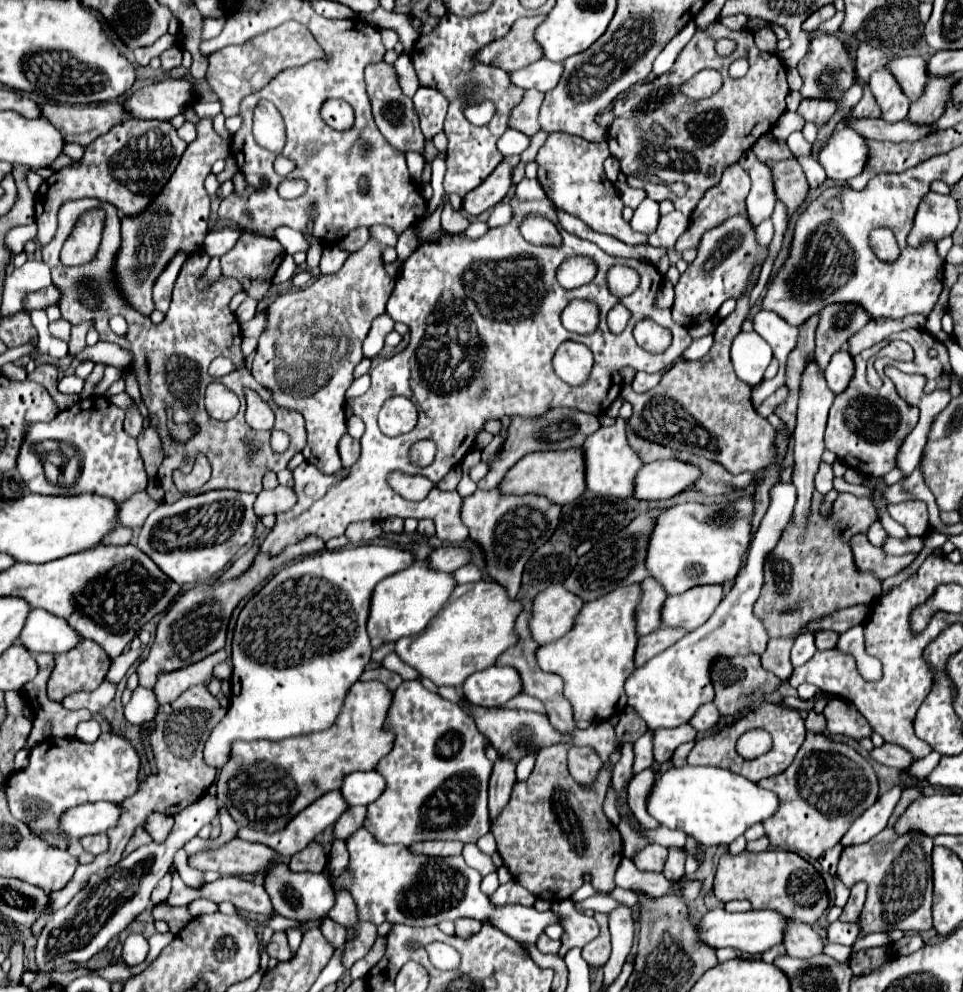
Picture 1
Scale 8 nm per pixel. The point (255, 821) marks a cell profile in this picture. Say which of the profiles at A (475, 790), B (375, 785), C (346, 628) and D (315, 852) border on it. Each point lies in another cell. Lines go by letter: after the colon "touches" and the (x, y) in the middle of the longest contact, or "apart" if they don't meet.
A: touches (386, 731)
B: touches (353, 772)
C: touches (288, 736)
D: apart

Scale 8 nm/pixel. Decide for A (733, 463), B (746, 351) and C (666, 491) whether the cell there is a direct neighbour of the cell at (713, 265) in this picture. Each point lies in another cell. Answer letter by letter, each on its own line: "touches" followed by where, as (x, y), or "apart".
A: touches (747, 279)
B: apart
C: apart

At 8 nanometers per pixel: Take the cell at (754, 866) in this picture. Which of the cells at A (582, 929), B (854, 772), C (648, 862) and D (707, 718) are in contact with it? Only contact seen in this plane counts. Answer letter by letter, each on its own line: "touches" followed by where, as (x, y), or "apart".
A: apart
B: touches (784, 848)
C: apart
D: apart

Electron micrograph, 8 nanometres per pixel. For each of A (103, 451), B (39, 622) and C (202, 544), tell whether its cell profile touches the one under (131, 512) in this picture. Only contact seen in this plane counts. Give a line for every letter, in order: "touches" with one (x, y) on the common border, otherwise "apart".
A: touches (130, 495)
B: apart
C: touches (146, 517)

